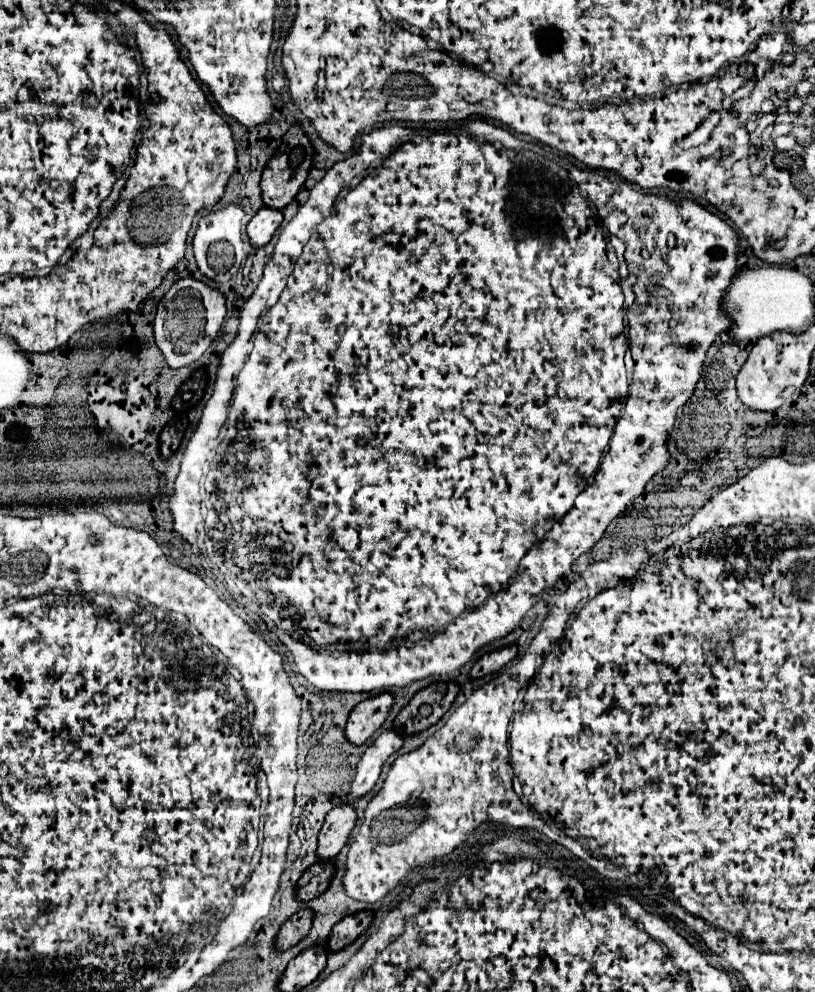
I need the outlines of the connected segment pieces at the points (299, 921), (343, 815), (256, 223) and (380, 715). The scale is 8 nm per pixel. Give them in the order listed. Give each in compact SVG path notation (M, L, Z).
M299 910L295 912L279 930L277 934L277 942L275 948L279 950L287 950L291 946L295 946L301 938L305 938L309 934L309 928L313 924L313 912L309 910Z
M339 804L335 806L327 818L325 824L319 832L319 846L317 846L317 856L321 860L331 860L339 854L339 850L347 844L351 830L355 828L357 822L357 812L353 804Z
M263 206L263 208L251 218L251 222L247 224L247 234L249 234L251 244L253 244L255 248L265 246L265 244L271 240L271 236L275 234L275 230L279 228L281 220L283 220L281 210L273 210L273 208Z
M381 692L377 696L371 696L359 702L353 708L347 728L345 728L347 740L361 746L385 722L385 718L391 712L393 702L395 702L395 696L391 692Z

